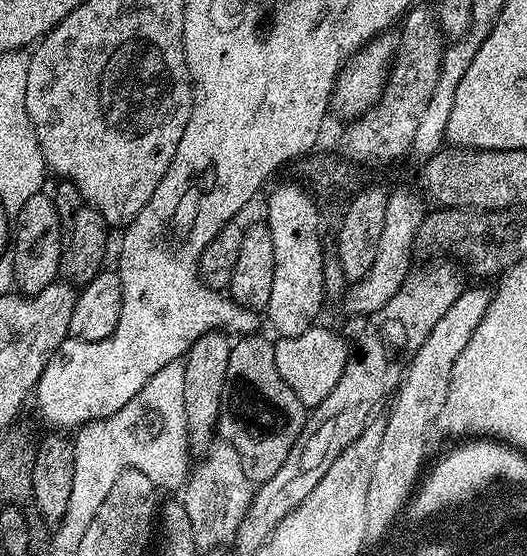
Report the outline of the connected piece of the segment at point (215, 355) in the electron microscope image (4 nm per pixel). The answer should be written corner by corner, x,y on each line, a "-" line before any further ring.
224,332
204,333
190,347
183,358
183,411
189,446
194,454
204,454
214,444
217,420
221,414
221,396
227,379
227,359
233,350
230,338

